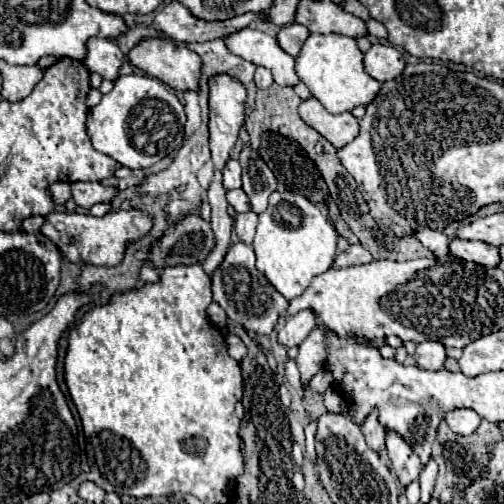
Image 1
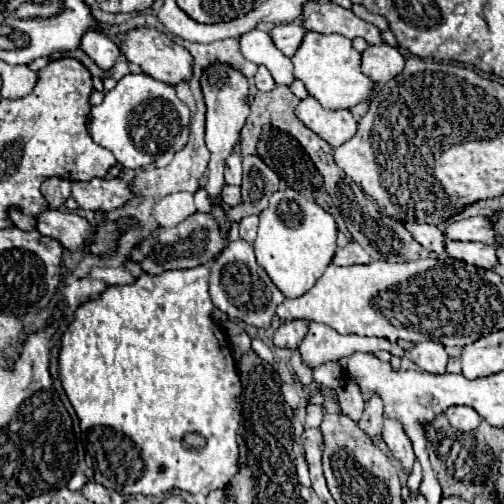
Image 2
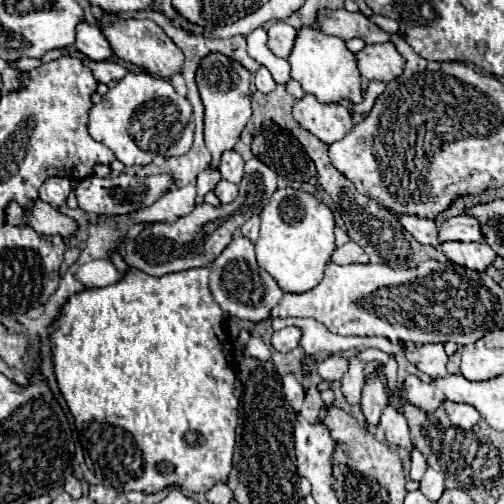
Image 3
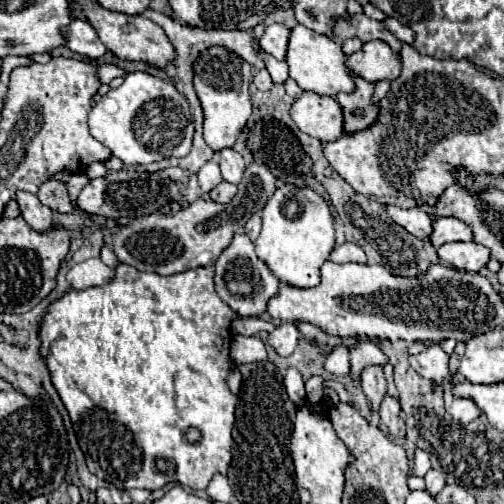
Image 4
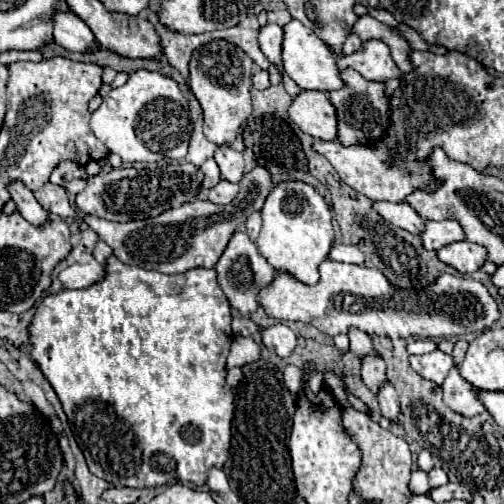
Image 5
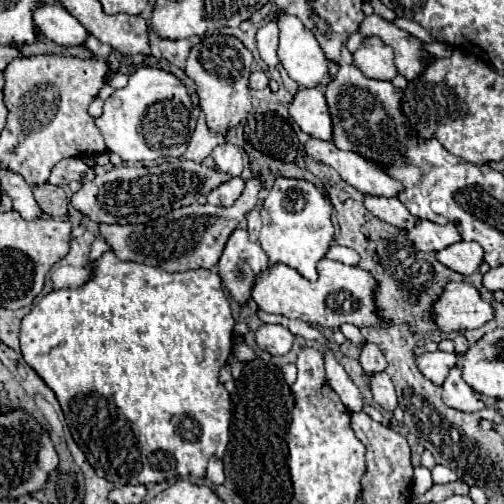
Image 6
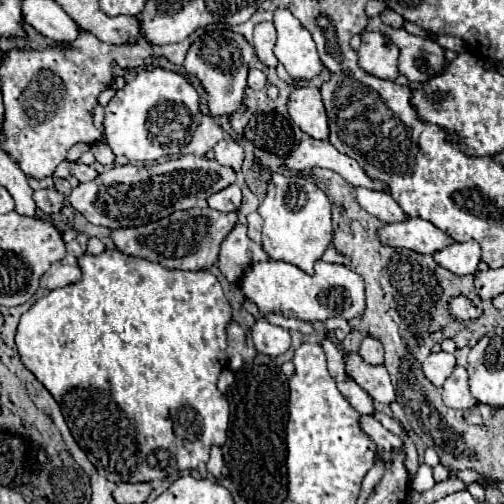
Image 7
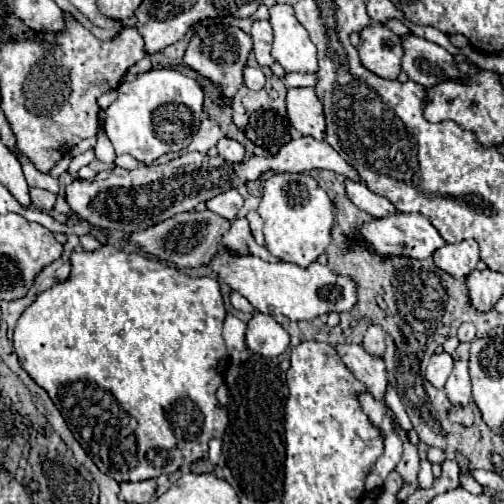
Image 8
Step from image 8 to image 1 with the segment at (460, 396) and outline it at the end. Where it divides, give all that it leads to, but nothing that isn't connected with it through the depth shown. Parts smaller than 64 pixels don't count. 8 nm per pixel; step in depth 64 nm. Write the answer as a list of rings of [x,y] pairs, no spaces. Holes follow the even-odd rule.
[[[466,408],[452,410],[446,414],[446,424],[450,426],[452,432],[456,432],[460,436],[470,436],[478,428],[480,420],[482,418],[474,410],[466,410]]]

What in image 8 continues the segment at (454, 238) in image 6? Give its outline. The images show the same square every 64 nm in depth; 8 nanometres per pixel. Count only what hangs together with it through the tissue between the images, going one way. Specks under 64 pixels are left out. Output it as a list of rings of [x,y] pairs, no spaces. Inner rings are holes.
[[[402,214],[388,216],[384,220],[372,220],[370,224],[360,228],[362,238],[370,244],[370,248],[382,256],[412,256],[416,260],[432,256],[438,248],[446,244],[446,240],[440,236],[440,232],[422,216],[422,214]]]

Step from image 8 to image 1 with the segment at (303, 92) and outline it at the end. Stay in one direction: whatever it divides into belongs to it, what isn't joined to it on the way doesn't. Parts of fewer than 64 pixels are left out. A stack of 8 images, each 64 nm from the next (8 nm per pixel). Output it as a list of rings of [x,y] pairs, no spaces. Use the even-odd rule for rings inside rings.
[[[308,98],[300,104],[300,118],[334,148],[344,148],[358,136],[358,120],[350,112],[334,116],[316,98]]]

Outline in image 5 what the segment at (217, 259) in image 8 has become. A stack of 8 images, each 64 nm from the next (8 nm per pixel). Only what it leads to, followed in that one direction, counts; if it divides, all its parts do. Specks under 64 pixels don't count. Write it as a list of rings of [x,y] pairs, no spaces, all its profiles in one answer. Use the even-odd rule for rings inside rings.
[[[324,260],[320,264],[320,282],[316,286],[300,284],[296,278],[288,276],[286,272],[276,272],[274,282],[260,292],[260,304],[268,316],[280,322],[294,322],[302,320],[316,326],[320,332],[328,336],[346,334],[350,328],[358,328],[370,336],[388,336],[388,338],[450,338],[450,336],[464,336],[472,332],[484,332],[500,318],[500,308],[496,300],[490,296],[488,288],[474,278],[468,276],[454,276],[454,274],[438,274],[436,280],[420,290],[414,288],[398,288],[378,270],[358,264],[344,264],[334,260]]]

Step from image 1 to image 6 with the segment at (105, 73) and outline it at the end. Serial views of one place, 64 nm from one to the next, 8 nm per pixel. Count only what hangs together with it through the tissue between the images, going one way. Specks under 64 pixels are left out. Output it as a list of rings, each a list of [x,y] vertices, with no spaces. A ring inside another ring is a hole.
[[[44,4],[34,12],[40,32],[60,46],[82,46],[90,36],[88,30],[62,6]]]

